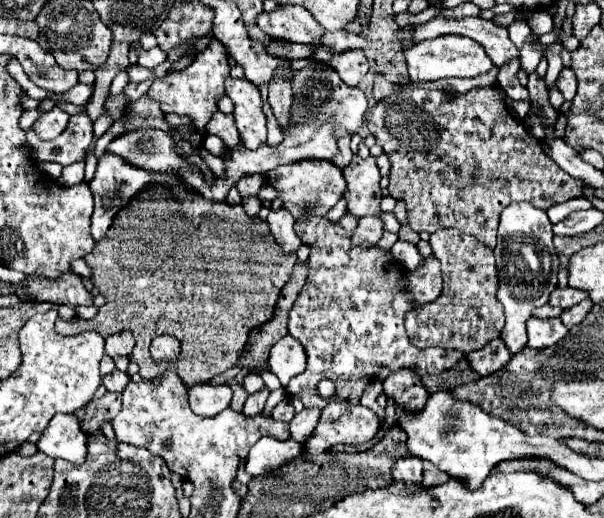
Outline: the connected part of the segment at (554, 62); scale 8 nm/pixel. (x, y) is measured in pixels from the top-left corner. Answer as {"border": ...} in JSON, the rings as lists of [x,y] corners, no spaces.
{"border":[[[555,53],[546,55],[548,61],[548,69],[544,77],[546,87],[549,89],[555,85],[559,73],[563,69],[561,56]]]}

